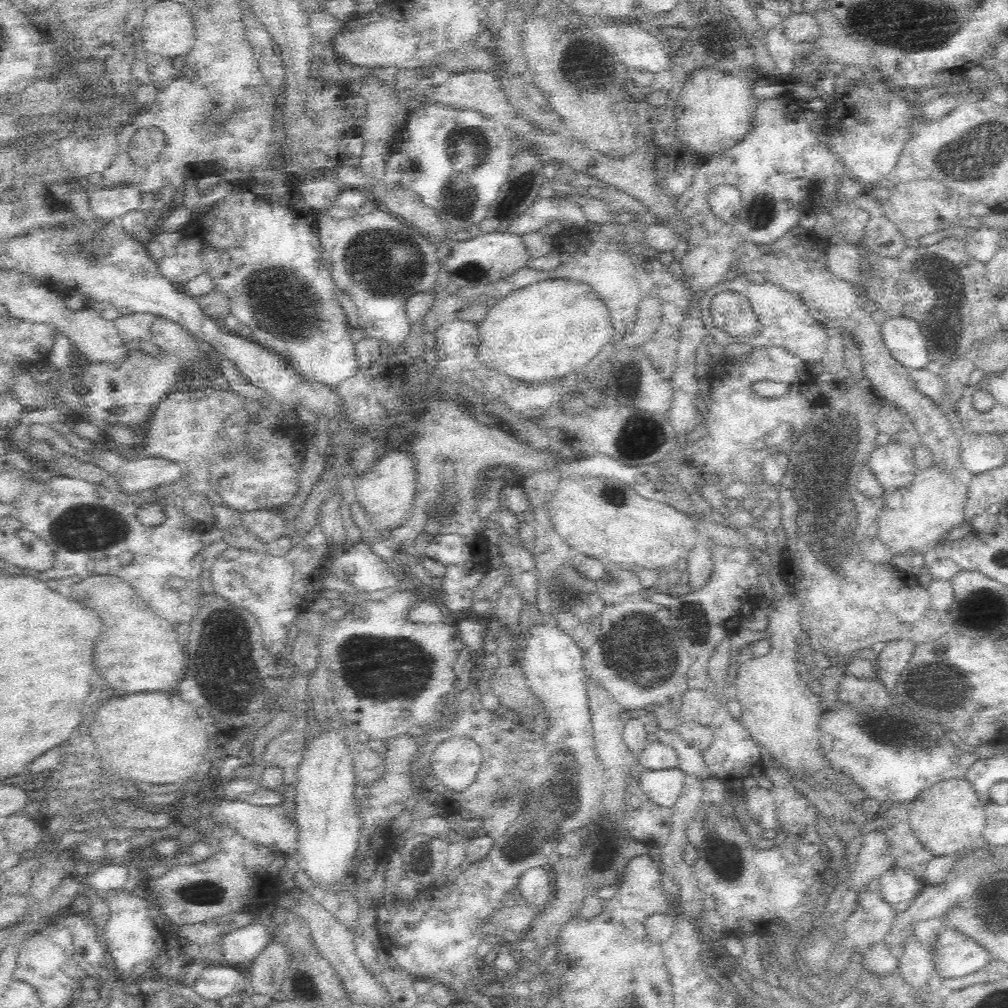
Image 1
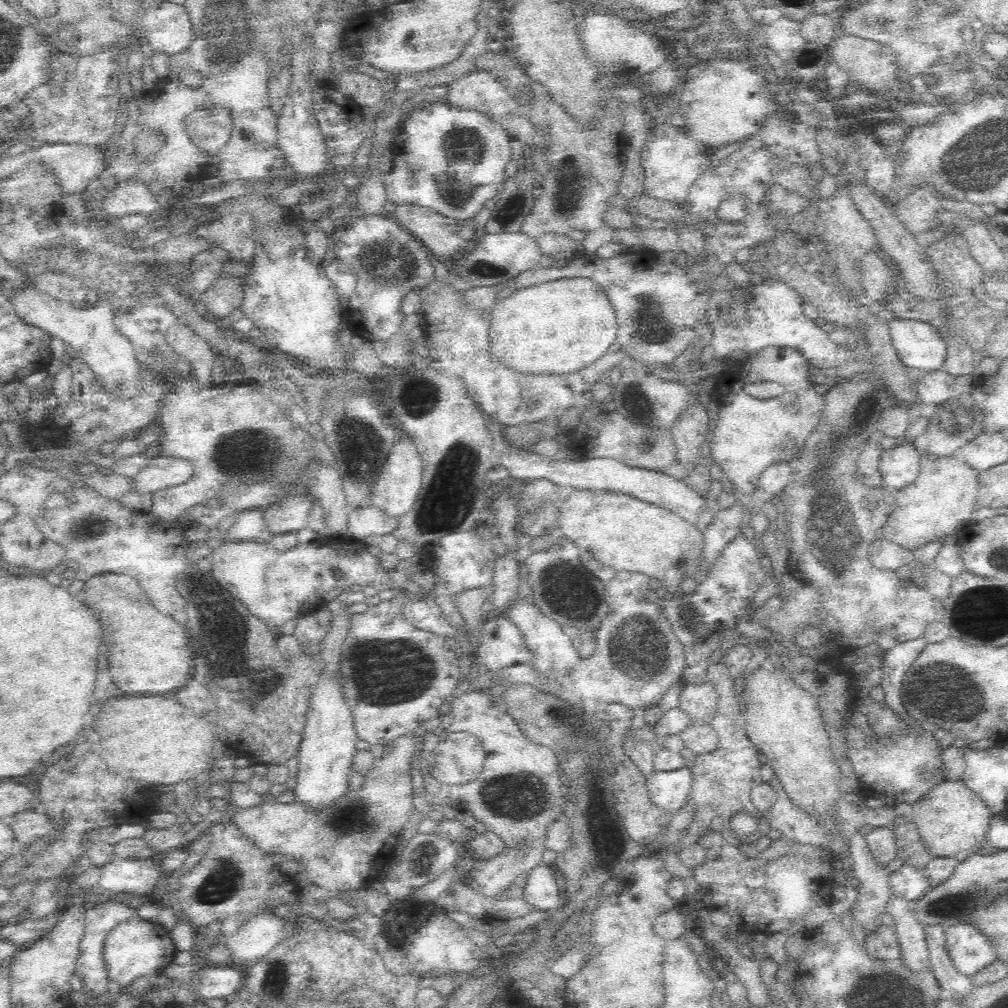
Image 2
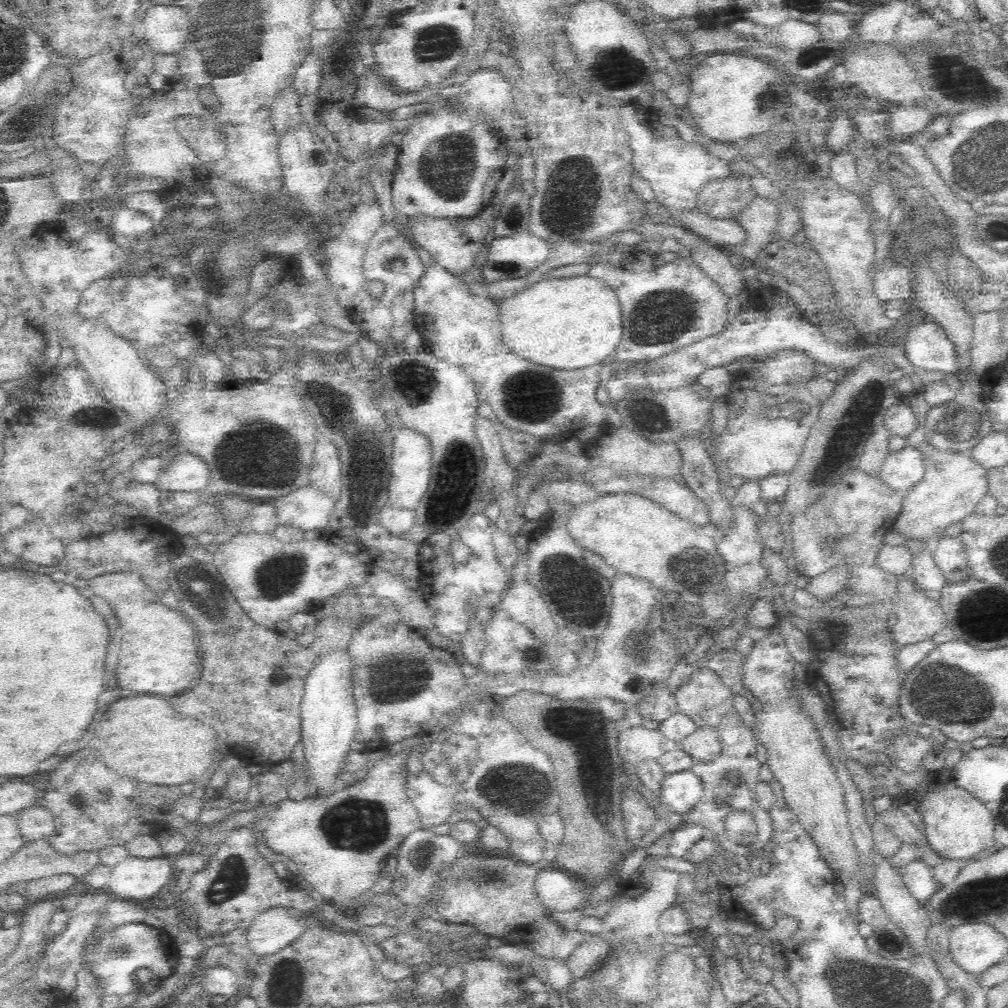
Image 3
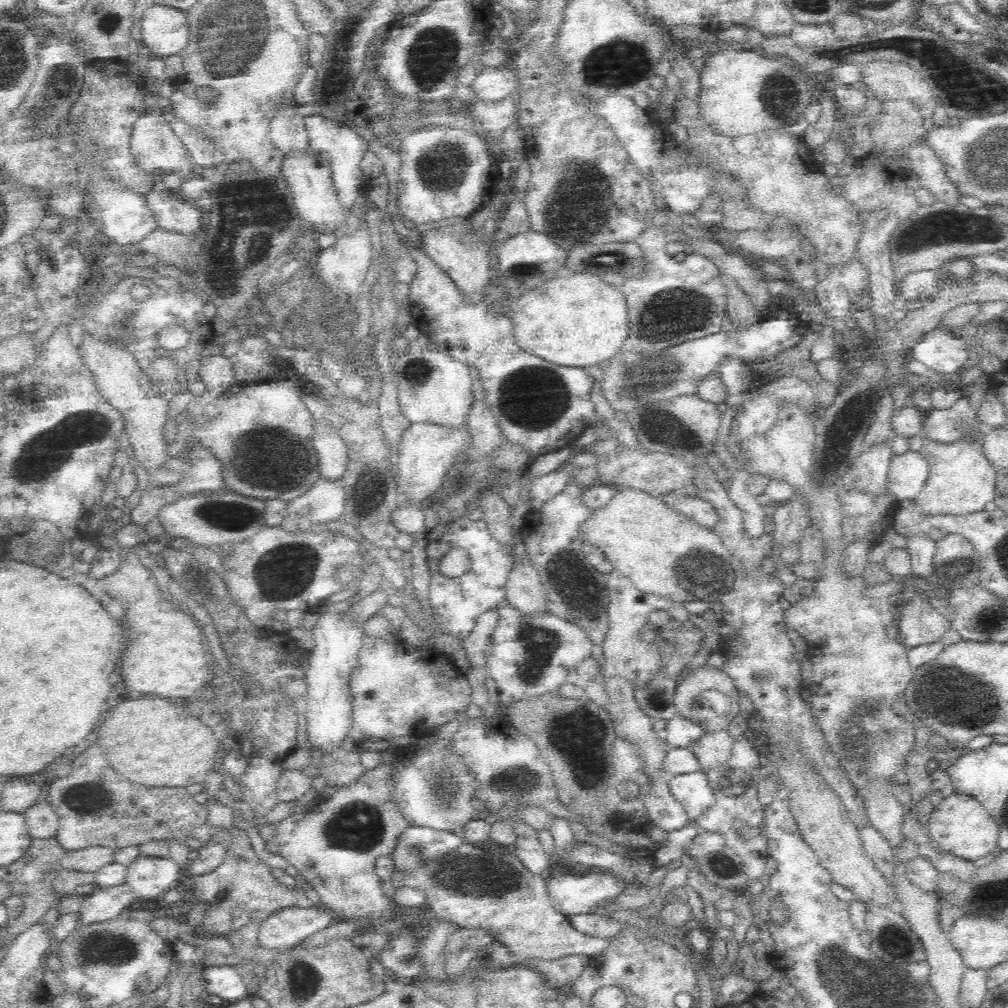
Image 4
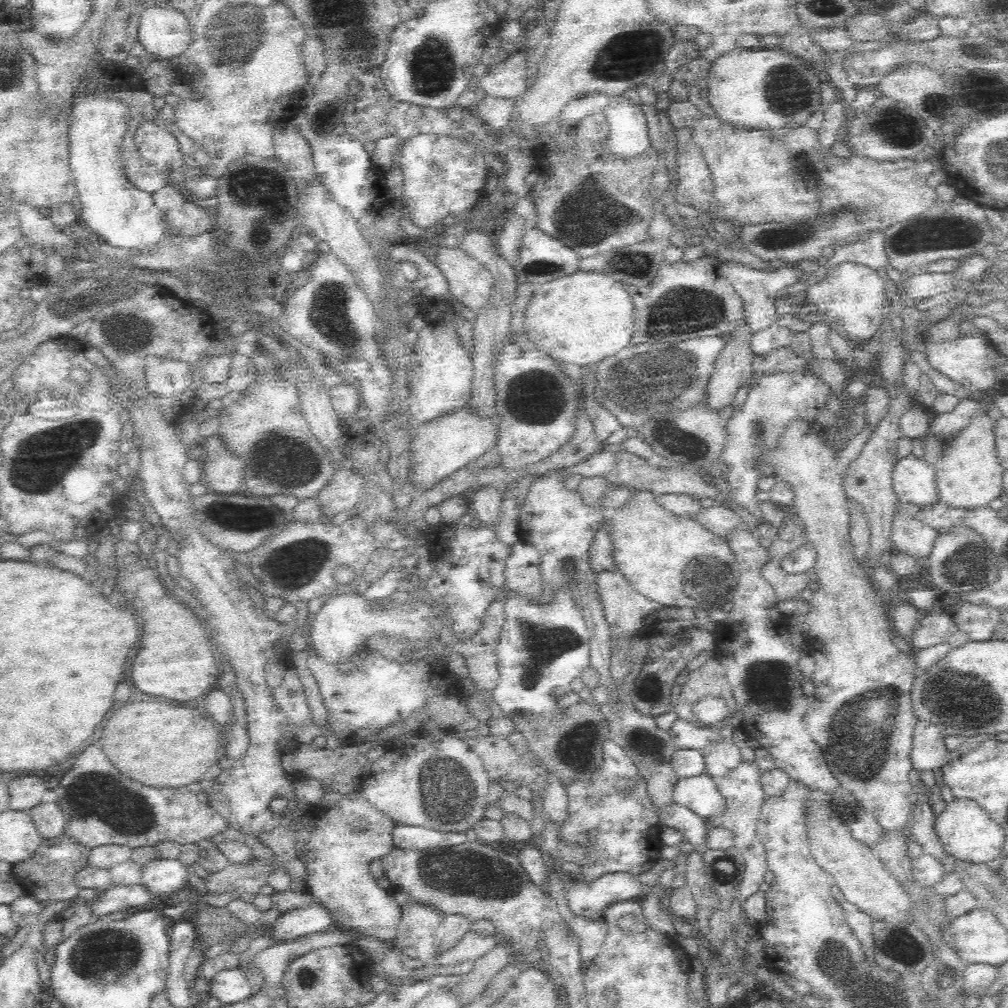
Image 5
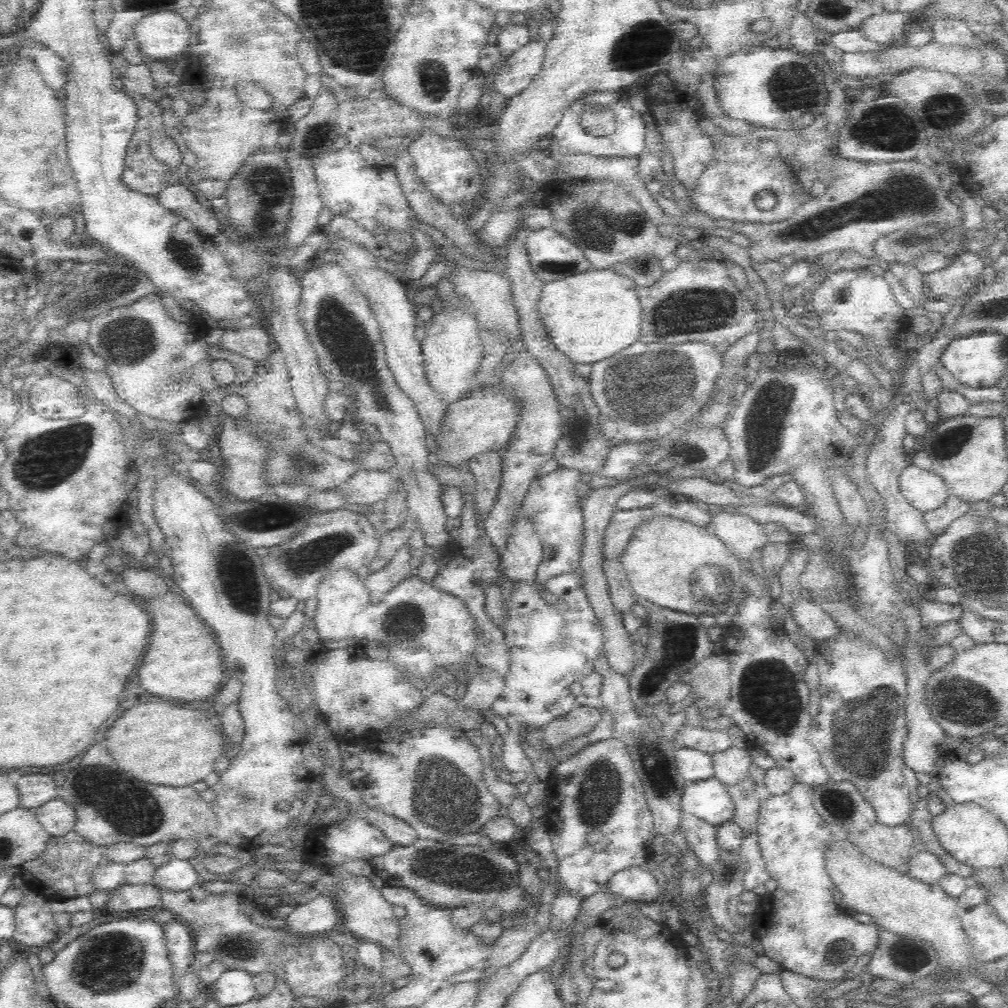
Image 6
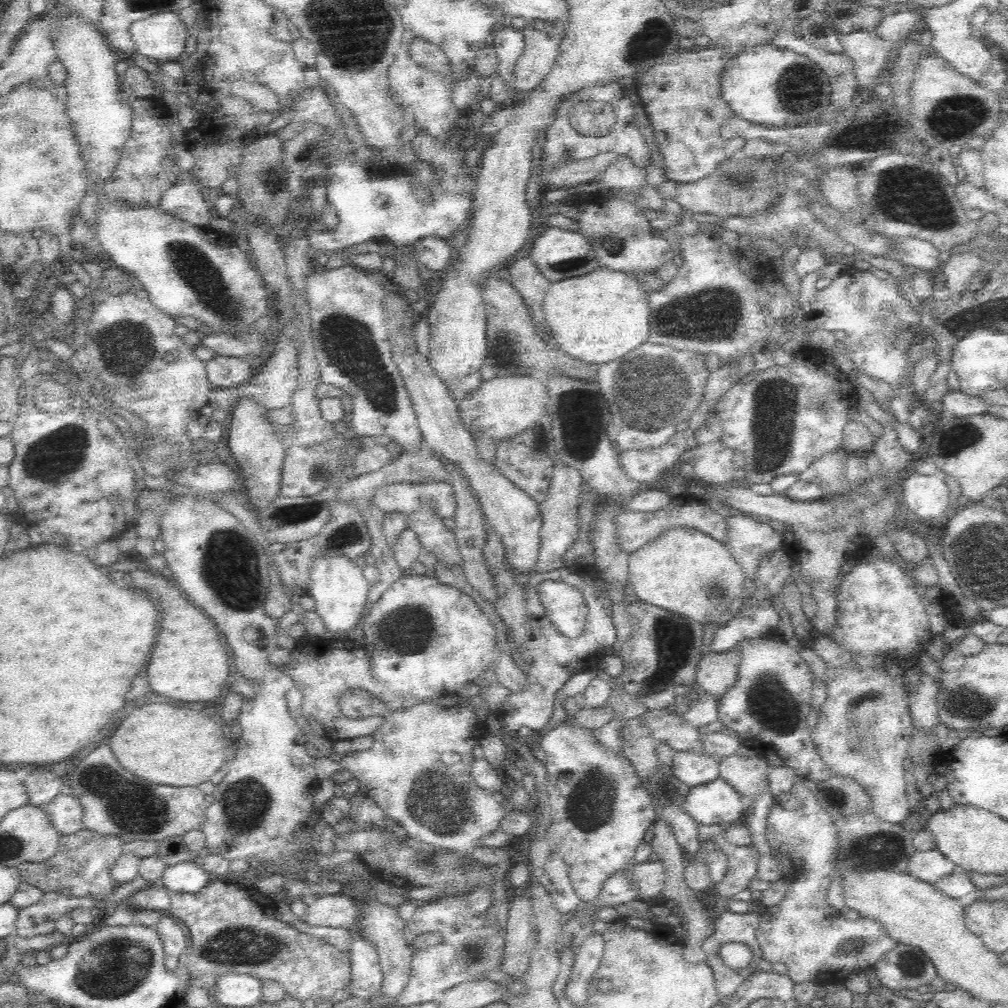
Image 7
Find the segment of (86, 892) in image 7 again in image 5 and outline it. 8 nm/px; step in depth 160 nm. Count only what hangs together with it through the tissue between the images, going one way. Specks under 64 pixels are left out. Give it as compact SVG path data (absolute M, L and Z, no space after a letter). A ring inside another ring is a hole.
M64 833L58 838L43 839L34 855L12 864L11 876L22 884L24 894L33 896L42 908L55 902L76 903L79 886L74 881L74 874L88 866L88 856L90 849L77 844Z

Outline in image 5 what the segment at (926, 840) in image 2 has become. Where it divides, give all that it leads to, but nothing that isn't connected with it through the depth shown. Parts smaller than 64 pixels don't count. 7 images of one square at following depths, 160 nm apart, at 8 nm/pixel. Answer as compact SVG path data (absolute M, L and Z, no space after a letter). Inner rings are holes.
M968 798L954 799L935 817L934 830L943 850L955 860L987 863L1003 856L1004 832L990 820L989 814L979 804Z

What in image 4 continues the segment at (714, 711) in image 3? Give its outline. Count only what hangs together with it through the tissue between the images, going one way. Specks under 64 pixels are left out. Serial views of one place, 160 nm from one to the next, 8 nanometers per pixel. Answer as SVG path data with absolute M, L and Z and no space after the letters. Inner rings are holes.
M706 664L689 670L687 676L678 683L675 690L673 702L677 713L688 720L695 719L694 710L698 694L704 690L714 689L724 692L730 698L730 702L739 702L738 696L742 696L723 668L714 668Z

